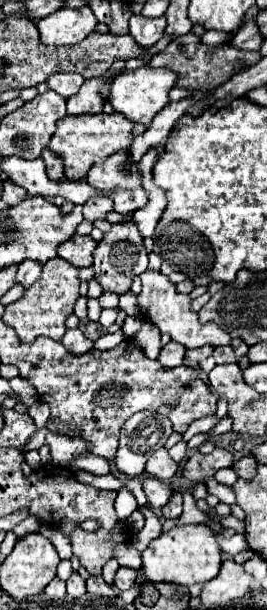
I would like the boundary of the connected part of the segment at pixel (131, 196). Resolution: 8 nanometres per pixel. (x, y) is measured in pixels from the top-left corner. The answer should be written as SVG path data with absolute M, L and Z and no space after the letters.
M123 151L123 153L111 155L109 159L93 165L87 175L87 183L99 191L111 191L109 197L113 199L117 213L123 213L123 215L135 213L137 209L141 209L147 203L147 193L141 187L141 175L139 175L137 167L139 167L139 163L127 161L127 151Z

